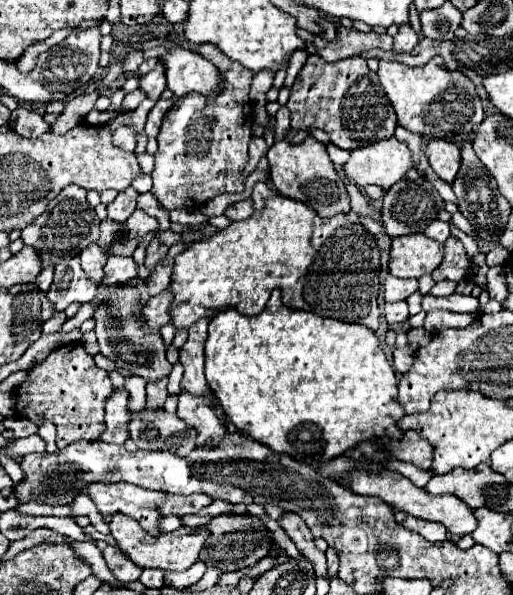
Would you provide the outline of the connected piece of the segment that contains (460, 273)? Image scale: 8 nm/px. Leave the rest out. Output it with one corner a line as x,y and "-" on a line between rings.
450,237
446,243
444,243
444,261
442,265
432,273
432,279
434,281
444,281
444,279
450,279
454,283
460,283
464,279
470,277
472,273
472,259
468,257
464,245
460,239
456,237

